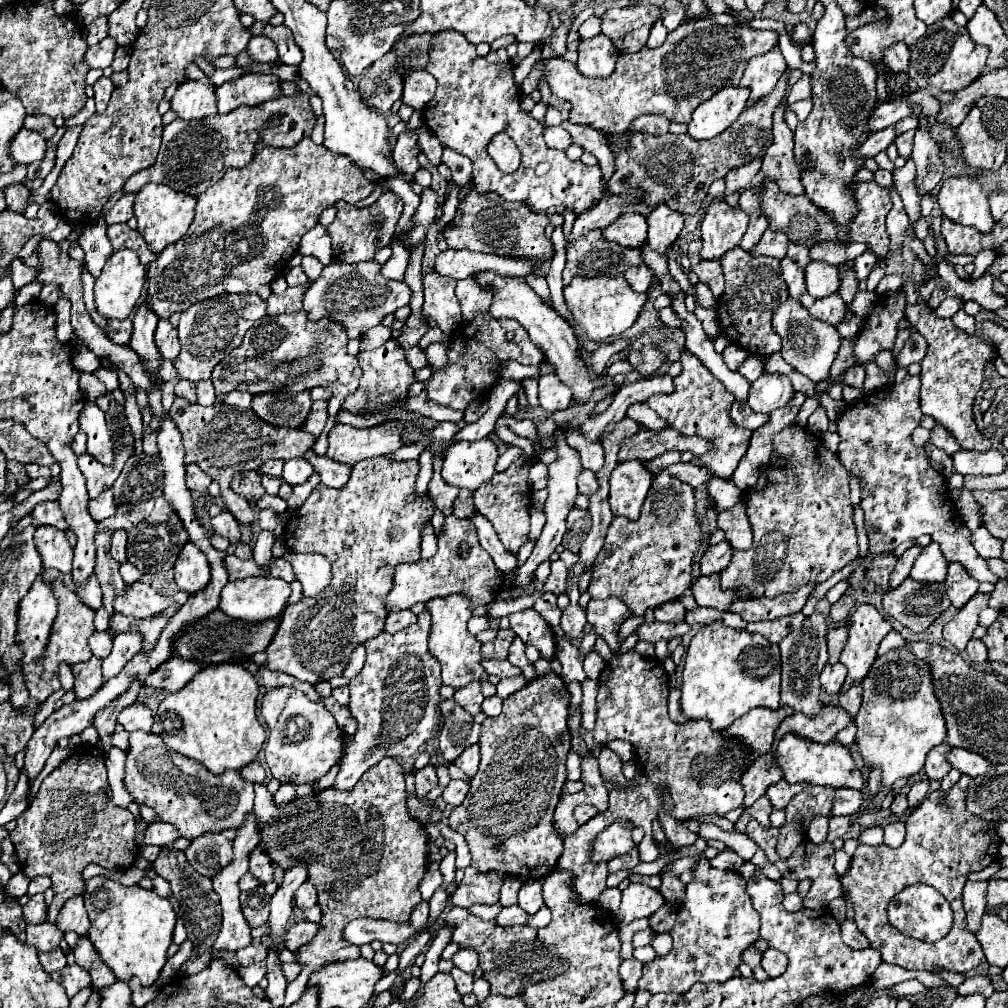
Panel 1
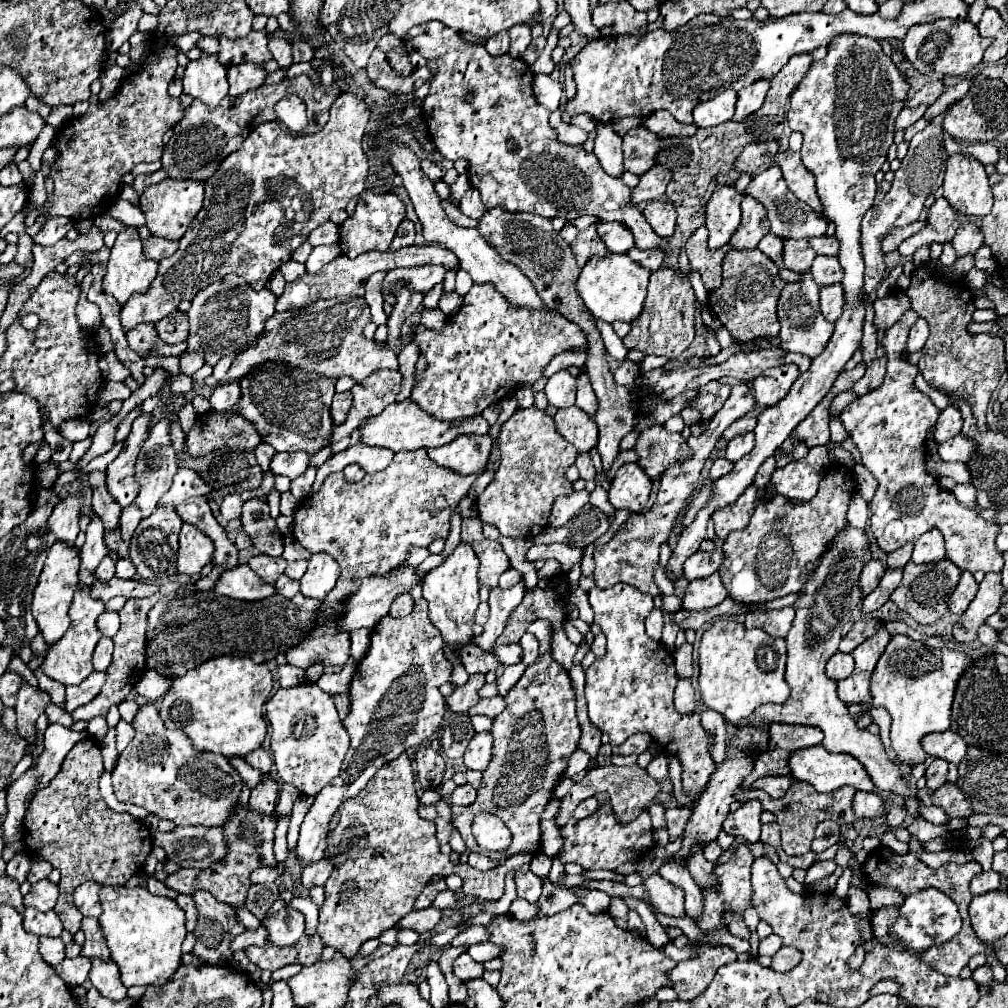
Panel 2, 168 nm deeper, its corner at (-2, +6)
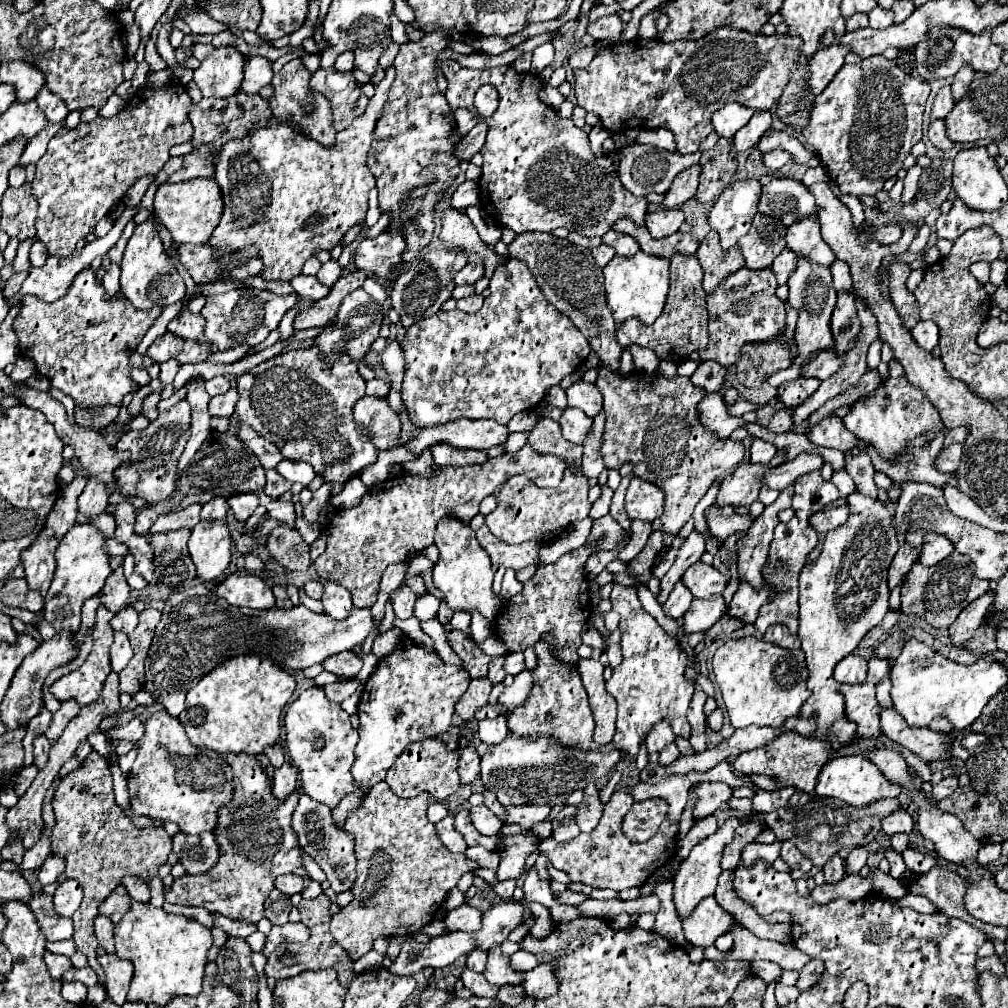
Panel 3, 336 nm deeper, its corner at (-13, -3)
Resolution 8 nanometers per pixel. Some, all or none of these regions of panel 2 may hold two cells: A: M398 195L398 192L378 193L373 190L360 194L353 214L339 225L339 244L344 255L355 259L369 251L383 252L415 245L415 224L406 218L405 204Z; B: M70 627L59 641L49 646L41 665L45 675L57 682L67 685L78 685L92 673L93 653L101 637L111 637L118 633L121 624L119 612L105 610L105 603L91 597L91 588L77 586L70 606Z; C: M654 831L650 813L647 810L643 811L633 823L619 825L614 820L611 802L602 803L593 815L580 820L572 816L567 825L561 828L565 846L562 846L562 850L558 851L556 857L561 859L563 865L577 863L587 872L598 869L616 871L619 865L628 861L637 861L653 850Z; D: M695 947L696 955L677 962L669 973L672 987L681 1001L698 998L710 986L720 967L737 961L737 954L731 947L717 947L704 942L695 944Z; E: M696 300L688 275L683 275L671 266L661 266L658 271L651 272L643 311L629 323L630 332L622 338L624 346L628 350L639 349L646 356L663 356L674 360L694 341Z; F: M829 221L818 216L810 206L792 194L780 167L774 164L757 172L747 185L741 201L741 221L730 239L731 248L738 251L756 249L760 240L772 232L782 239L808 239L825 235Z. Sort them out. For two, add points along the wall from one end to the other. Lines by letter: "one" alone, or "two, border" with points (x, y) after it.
A: two, border (405, 217), (397, 226), (389, 244), (389, 249)
B: two, border (105, 610), (96, 620), (96, 626), (102, 636)
C: one
D: one
E: one
F: two, border (744, 194), (750, 194), (765, 208), (771, 231)

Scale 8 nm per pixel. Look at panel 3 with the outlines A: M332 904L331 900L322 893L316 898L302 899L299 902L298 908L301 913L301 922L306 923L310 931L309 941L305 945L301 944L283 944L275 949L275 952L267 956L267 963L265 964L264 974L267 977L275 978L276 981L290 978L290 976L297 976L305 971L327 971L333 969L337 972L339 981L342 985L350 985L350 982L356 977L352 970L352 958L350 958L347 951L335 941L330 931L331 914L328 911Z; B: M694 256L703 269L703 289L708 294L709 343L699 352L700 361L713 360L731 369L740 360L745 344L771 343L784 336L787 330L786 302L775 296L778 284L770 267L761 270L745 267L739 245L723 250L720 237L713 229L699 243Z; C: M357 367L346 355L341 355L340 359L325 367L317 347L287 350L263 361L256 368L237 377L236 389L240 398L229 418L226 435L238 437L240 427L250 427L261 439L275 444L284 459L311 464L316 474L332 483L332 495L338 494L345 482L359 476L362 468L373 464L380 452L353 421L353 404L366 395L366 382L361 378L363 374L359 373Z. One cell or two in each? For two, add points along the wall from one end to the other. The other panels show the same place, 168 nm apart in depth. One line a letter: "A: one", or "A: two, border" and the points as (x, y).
A: one
B: two, border (744, 267), (740, 267), (731, 273), (717, 289), (708, 294)
C: one

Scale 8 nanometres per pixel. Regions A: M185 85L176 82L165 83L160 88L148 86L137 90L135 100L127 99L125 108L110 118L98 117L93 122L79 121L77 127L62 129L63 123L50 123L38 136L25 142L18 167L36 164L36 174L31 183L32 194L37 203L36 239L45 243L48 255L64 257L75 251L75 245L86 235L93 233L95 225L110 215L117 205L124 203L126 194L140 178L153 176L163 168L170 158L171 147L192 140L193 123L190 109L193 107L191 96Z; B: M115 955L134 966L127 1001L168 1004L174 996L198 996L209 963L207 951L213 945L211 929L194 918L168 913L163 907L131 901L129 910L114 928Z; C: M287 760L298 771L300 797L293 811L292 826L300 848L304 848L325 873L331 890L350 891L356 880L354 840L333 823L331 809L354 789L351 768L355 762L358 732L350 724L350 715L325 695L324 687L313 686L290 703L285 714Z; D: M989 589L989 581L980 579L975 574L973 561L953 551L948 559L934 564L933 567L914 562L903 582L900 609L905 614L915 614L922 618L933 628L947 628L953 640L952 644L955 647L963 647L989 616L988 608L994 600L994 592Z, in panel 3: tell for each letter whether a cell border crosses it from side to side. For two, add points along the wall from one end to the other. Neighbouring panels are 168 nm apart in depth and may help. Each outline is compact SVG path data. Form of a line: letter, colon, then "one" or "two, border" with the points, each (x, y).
A: two, border (62, 129), (47, 143), (44, 153), (36, 163)
B: one
C: two, border (301, 793), (308, 795), (317, 802), (324, 803), (330, 809)
D: two, border (988, 590), (976, 597), (955, 618), (948, 628)

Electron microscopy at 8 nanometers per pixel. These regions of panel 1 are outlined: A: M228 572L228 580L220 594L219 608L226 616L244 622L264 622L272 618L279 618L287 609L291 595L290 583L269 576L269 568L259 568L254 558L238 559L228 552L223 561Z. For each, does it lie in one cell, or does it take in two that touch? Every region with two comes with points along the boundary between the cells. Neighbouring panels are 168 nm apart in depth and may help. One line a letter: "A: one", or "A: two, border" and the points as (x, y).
A: two, border (268, 576), (250, 575), (229, 581)

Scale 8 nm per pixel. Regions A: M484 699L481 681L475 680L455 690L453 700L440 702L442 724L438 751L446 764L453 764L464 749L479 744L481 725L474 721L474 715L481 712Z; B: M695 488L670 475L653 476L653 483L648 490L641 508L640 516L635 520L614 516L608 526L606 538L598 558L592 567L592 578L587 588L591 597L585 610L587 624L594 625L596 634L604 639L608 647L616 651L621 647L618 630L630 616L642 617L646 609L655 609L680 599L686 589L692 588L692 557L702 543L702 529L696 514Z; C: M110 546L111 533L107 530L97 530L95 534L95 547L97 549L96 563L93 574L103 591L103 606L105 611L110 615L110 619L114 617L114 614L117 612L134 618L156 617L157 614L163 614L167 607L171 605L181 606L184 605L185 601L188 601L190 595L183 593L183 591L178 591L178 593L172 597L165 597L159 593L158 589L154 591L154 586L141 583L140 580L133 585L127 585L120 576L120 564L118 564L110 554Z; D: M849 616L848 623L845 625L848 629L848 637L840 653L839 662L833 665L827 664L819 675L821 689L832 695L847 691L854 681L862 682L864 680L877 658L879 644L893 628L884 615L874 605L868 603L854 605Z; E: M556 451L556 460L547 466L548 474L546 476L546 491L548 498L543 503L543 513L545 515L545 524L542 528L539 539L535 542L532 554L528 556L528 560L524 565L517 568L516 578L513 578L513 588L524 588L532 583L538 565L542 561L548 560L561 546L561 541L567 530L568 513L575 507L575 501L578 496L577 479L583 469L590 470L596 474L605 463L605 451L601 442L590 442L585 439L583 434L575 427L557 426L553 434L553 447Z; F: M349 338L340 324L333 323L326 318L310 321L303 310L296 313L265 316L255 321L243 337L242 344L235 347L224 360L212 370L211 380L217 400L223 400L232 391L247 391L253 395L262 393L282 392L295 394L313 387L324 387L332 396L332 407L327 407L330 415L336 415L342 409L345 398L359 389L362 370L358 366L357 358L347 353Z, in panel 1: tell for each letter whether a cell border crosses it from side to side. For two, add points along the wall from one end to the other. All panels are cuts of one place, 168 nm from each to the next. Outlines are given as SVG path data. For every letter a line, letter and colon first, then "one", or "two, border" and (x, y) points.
A: two, border (453, 700), (463, 708), (473, 717)
B: two, border (591, 599), (600, 599), (614, 595), (623, 603), (630, 615)
C: two, border (127, 585), (123, 592), (113, 600), (114, 608), (117, 611)
D: two, border (838, 662), (841, 662), (846, 670), (841, 690)
E: two, border (572, 427), (567, 432), (565, 439), (575, 450), (583, 468)
F: one

